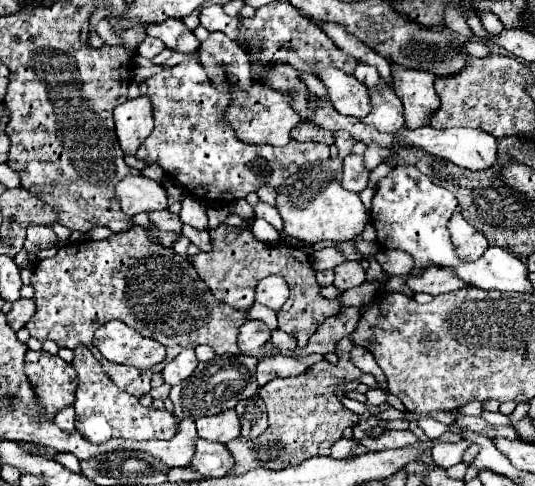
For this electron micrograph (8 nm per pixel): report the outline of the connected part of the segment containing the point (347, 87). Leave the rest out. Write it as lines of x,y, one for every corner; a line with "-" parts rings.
333,66
323,68
317,76
327,86
329,100
339,114
363,118
371,110
367,88
355,76
349,76

